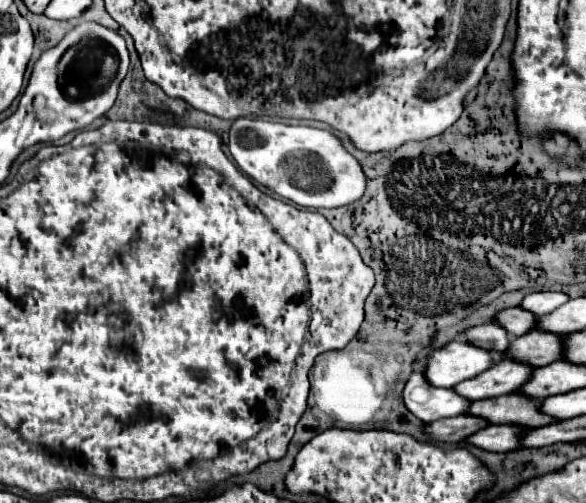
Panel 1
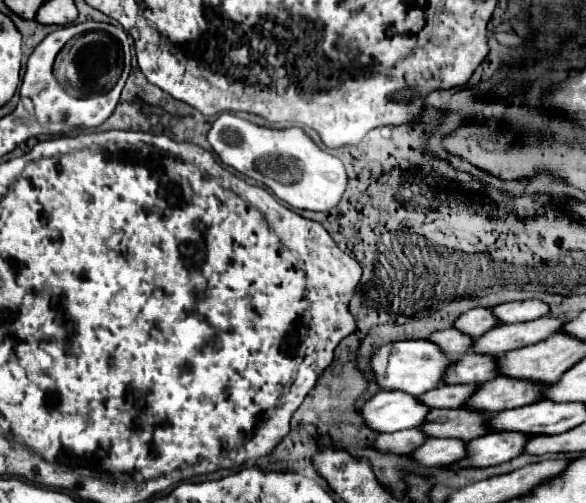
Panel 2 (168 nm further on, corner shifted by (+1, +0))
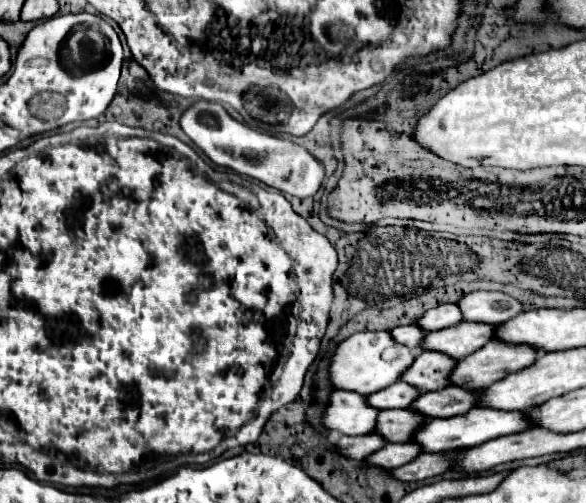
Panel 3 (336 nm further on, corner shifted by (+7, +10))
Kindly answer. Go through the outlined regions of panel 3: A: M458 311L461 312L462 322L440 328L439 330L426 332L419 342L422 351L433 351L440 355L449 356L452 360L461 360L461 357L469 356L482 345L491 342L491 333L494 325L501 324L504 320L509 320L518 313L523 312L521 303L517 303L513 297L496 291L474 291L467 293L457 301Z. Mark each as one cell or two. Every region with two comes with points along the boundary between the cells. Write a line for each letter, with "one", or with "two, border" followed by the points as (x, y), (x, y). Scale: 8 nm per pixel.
A: two, border (462, 321), (478, 322), (493, 325)

